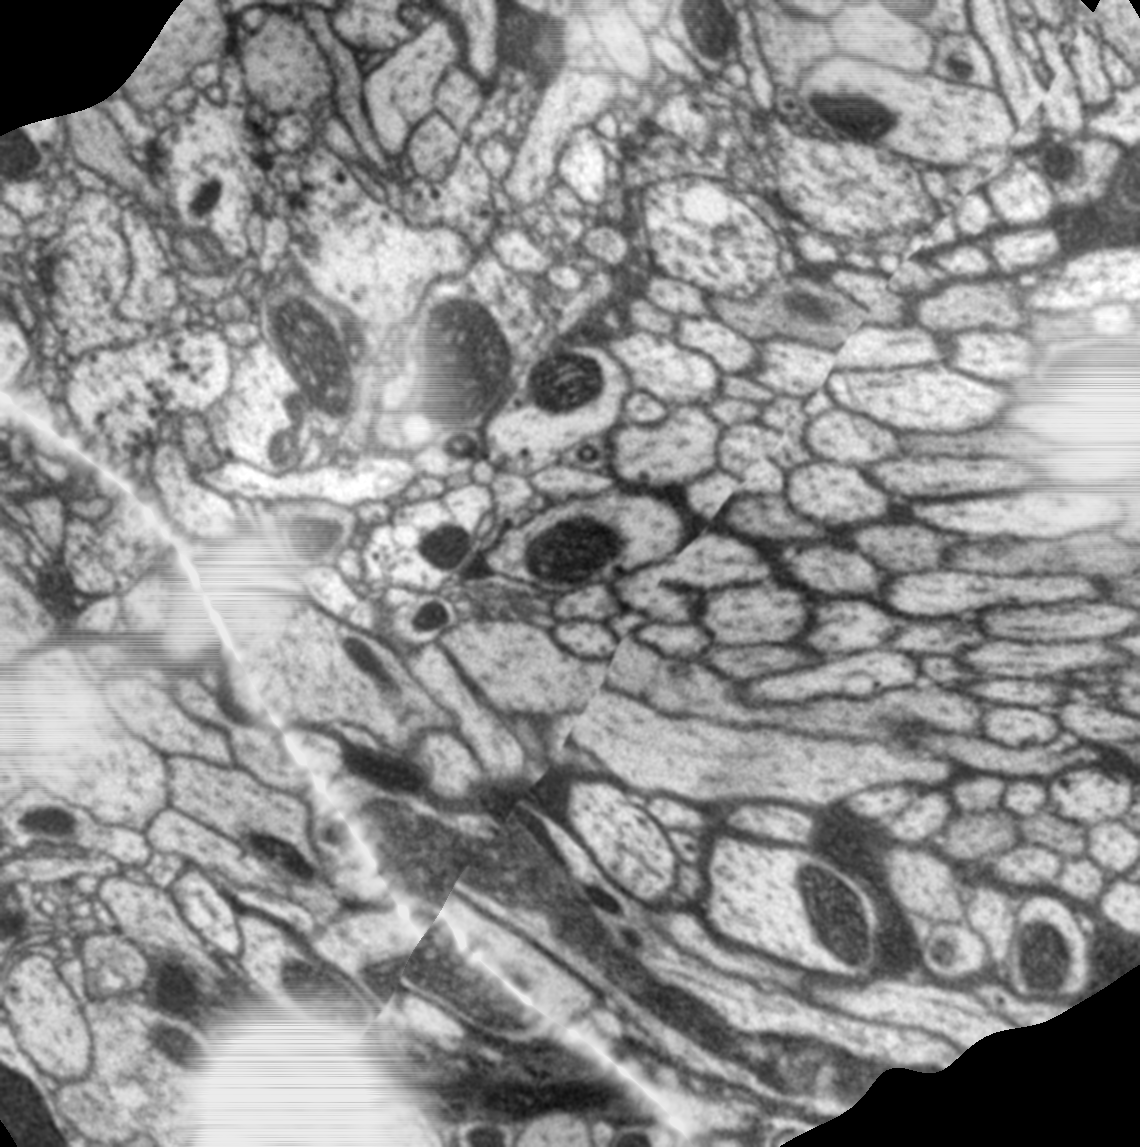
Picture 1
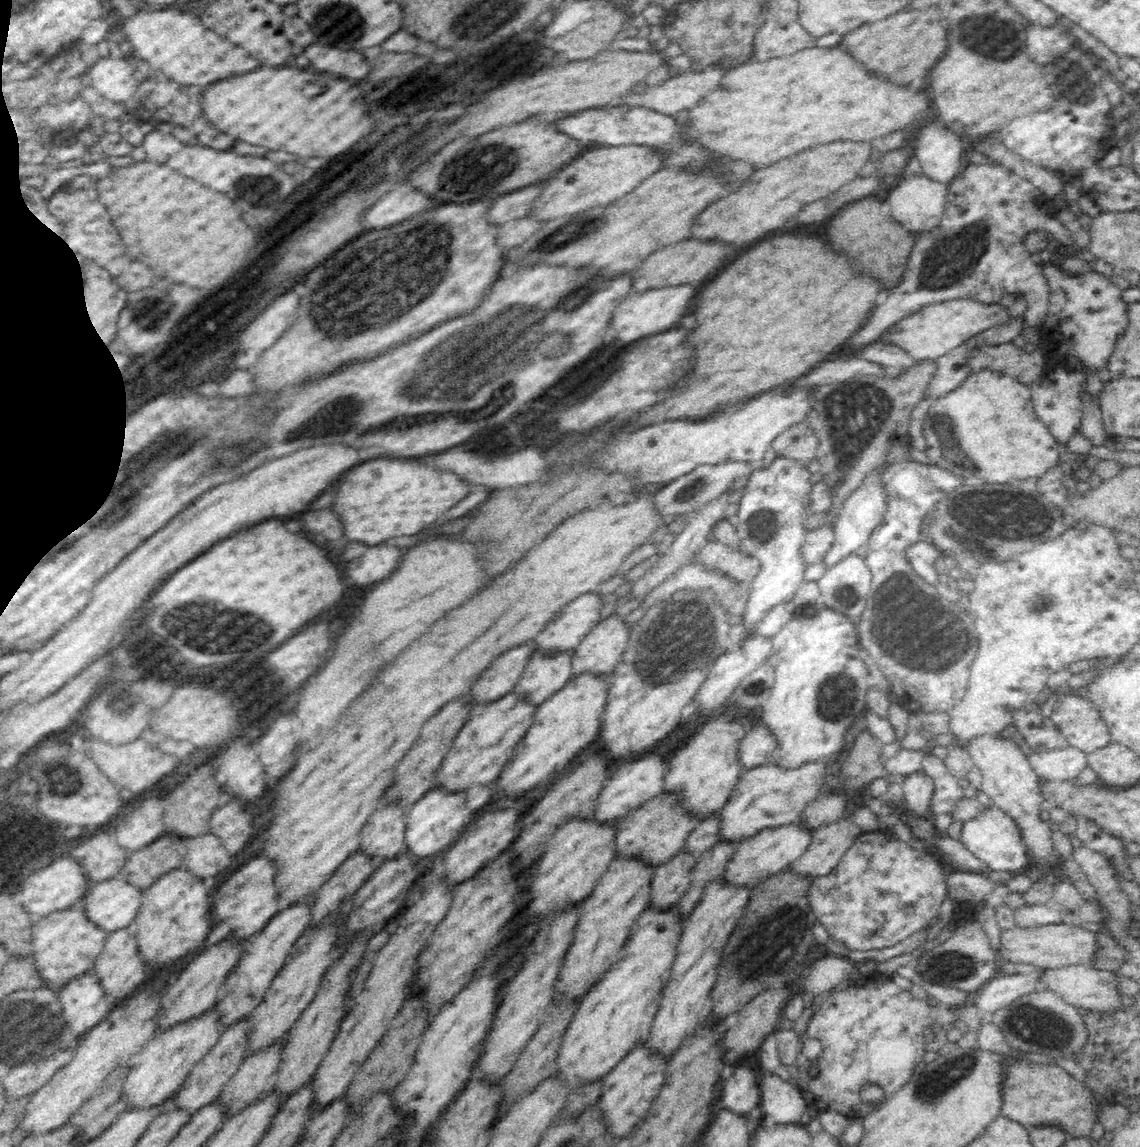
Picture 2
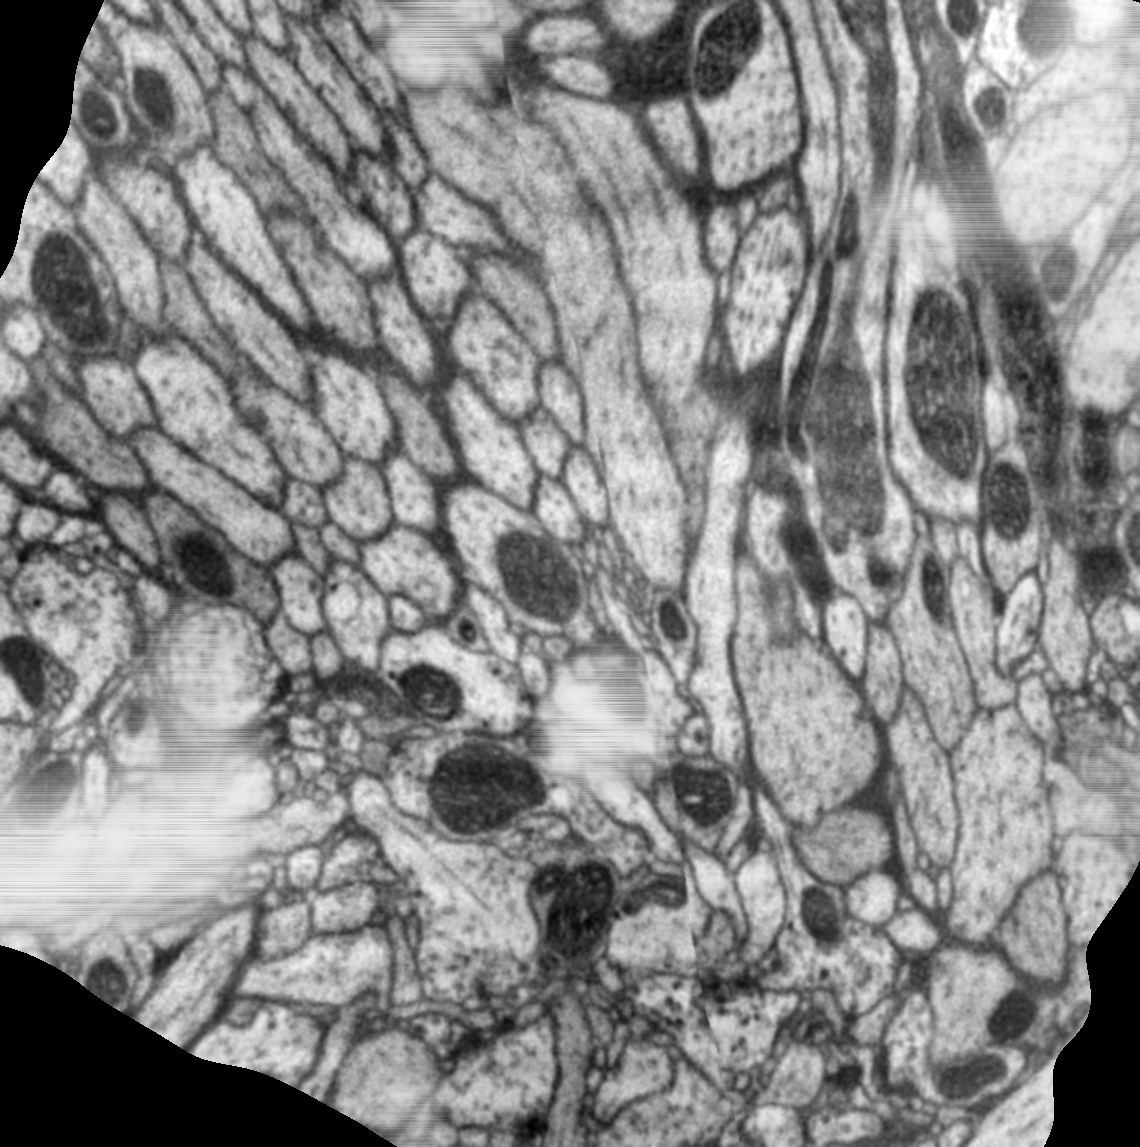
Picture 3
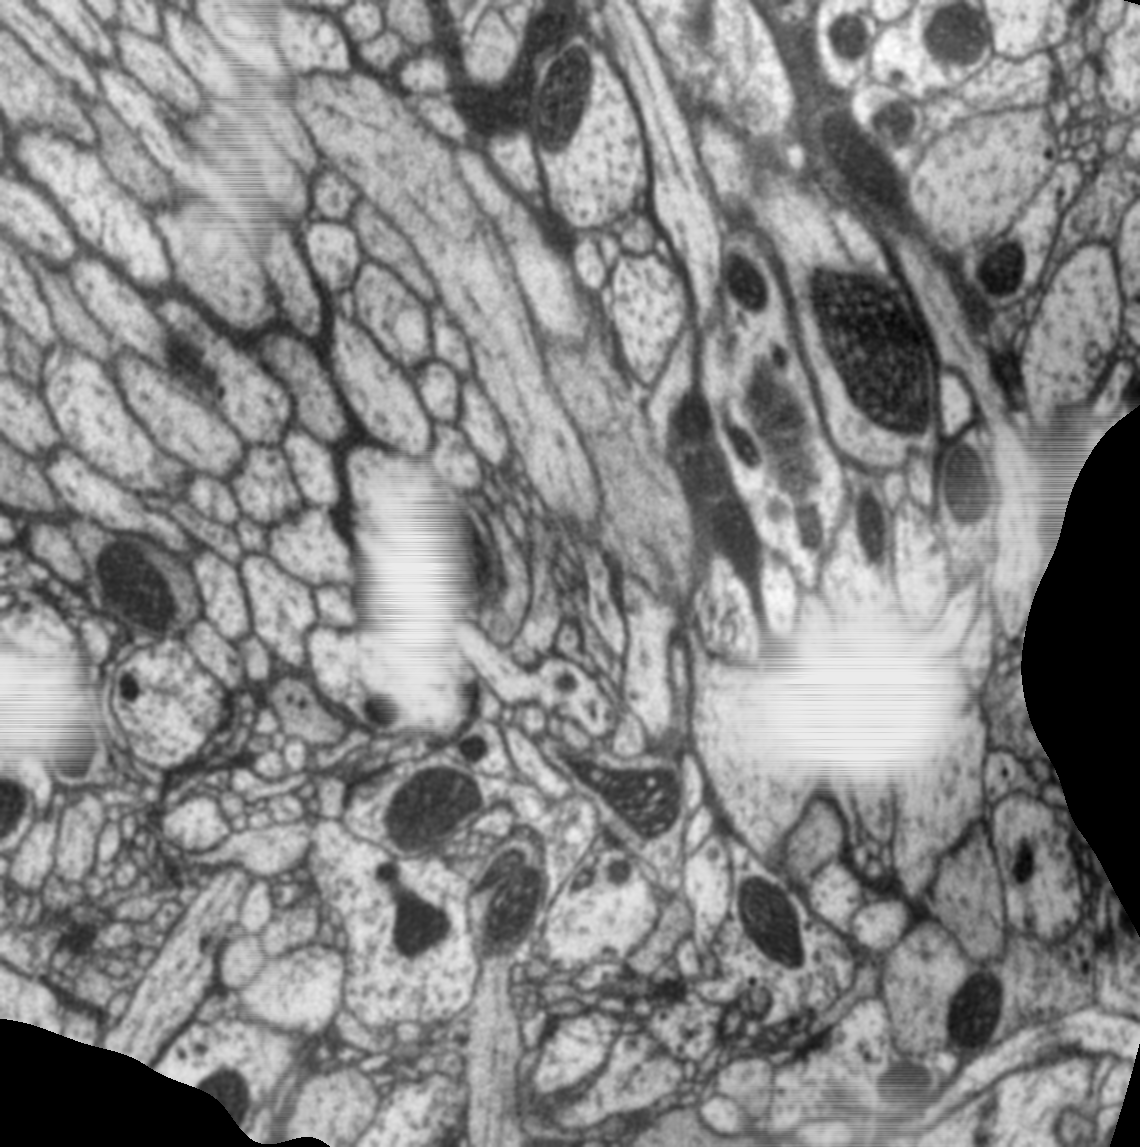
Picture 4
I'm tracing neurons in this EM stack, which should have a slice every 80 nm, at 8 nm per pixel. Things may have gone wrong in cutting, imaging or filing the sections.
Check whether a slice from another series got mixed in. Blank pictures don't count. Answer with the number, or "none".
none

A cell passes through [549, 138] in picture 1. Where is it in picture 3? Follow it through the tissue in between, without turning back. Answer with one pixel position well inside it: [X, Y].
[305, 822]

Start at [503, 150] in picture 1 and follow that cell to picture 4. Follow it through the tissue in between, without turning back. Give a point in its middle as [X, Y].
[256, 906]

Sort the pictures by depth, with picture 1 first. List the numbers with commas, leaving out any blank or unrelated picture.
1, 3, 2, 4

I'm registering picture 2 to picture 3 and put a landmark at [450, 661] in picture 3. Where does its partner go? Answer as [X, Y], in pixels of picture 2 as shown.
[798, 688]

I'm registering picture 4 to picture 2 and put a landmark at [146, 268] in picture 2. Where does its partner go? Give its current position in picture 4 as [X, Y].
[948, 128]

